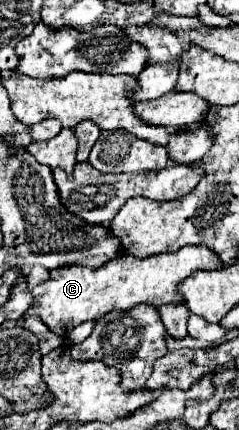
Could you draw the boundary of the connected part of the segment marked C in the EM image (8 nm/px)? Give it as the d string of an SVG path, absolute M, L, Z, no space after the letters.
M191 245L175 253L161 253L145 259L121 255L119 259L109 261L97 269L33 267L27 275L27 289L33 295L33 309L29 309L25 317L33 315L41 319L59 337L67 337L79 323L89 319L97 321L113 309L125 311L137 303L149 303L153 307L165 303L179 303L181 295L177 293L177 283L181 283L197 269L221 269L221 261L209 249Z

